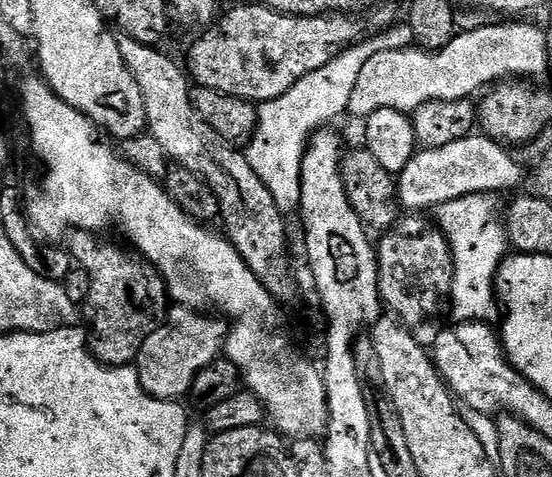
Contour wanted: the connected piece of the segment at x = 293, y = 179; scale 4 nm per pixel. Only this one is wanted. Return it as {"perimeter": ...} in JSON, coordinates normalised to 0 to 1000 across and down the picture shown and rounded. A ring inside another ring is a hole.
{"perimeter":[[[716,50],[694,61],[687,80],[665,78],[630,99],[607,117],[587,143],[572,143],[572,151],[558,151],[522,193],[491,214],[473,216],[466,224],[467,266],[453,287],[442,321],[453,350],[471,369],[471,377],[493,403],[505,440],[513,451],[538,442],[547,430],[547,338],[562,289],[574,273],[585,270],[603,247],[629,237],[634,203],[645,184],[645,172],[658,149],[659,134],[697,103],[725,103],[737,94],[739,63],[734,52]],[[670,80],[670,82],[668,82]],[[665,86],[665,88],[663,88]]]}

